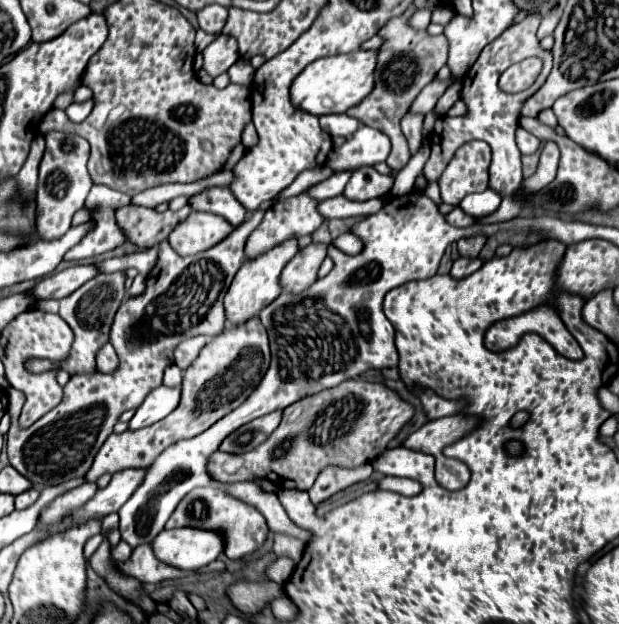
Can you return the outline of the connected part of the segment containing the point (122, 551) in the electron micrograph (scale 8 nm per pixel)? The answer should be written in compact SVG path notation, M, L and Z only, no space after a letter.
M118 542L116 546L110 546L110 554L112 554L112 558L114 560L128 560L130 558L130 554L132 554L132 548L130 548L130 544L126 544L126 542Z

